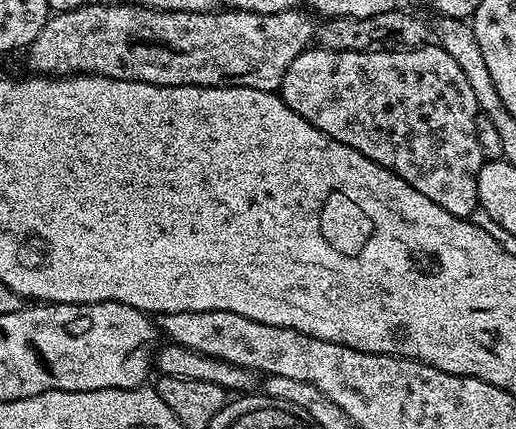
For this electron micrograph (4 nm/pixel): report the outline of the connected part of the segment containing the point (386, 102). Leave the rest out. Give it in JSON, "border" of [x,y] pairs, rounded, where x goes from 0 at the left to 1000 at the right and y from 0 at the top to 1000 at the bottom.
{"border":[[[601,107],[554,163],[539,219],[601,294],[640,322],[694,350],[736,392],[771,406],[810,452],[849,471],[857,490],[882,503],[913,506],[924,492],[926,406],[940,382],[926,340],[919,212],[888,145],[851,107],[793,112],[781,121],[649,121]]]}

